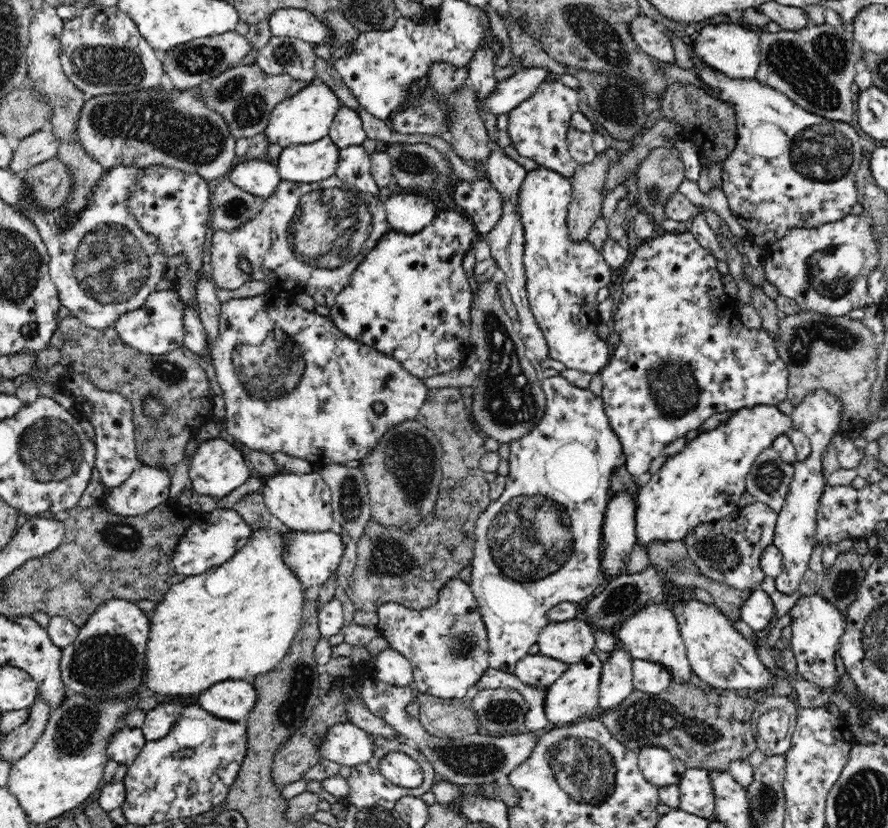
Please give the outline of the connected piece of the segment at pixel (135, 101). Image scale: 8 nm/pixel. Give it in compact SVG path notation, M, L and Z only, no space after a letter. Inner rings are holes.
M160 86L129 95L94 96L83 104L77 138L107 170L119 165L138 169L160 165L212 180L234 168L236 140L222 114L207 108L194 88L182 92Z

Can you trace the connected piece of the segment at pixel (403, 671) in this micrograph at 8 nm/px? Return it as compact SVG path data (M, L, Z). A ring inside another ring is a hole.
M388 648L370 661L374 676L380 681L399 687L414 685L412 665L400 652Z

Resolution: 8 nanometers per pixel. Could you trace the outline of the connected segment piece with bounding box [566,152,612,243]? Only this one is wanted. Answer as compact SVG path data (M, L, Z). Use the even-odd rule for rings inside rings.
M601 152L594 161L581 165L572 176L573 195L566 219L570 241L587 241L594 221L602 217L604 194L601 190L611 166L609 158Z

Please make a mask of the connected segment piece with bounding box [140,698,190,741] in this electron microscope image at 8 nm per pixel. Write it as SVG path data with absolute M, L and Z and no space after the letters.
M176 698L175 701L160 703L156 708L146 714L142 732L147 741L160 740L169 734L176 721L181 716L182 710L190 705L183 698Z

